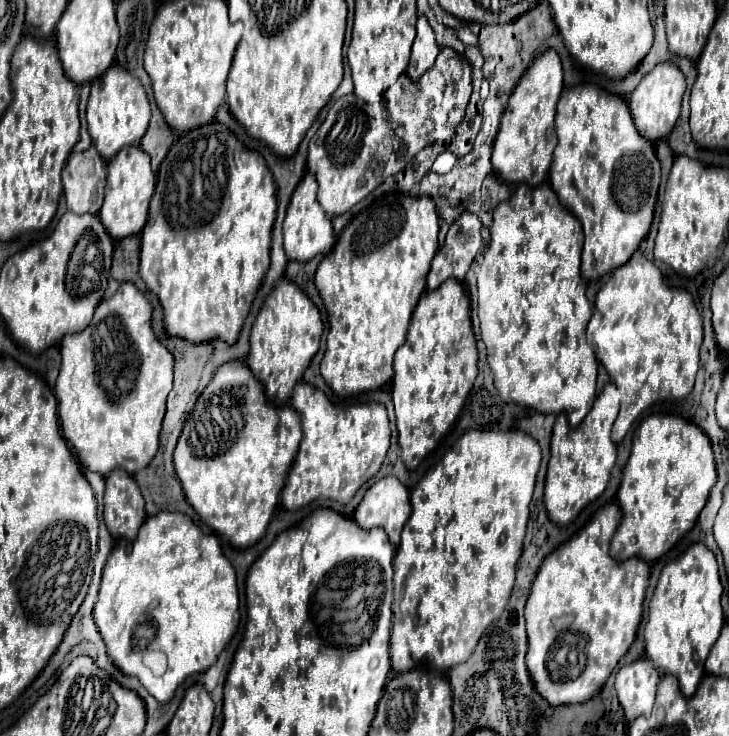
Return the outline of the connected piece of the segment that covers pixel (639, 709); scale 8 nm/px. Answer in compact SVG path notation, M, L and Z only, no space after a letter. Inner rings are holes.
M638 658L618 670L616 692L624 708L626 720L634 720L636 716L650 712L650 708L654 706L658 682L660 672L654 668L650 658Z

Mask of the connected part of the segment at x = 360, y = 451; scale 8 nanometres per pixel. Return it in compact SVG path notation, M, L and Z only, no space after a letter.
M306 382L296 384L292 406L302 416L304 438L286 478L282 504L288 510L298 510L318 498L330 498L342 504L350 502L358 488L380 470L386 458L390 446L390 420L386 408L378 402L338 408L324 396L324 392Z

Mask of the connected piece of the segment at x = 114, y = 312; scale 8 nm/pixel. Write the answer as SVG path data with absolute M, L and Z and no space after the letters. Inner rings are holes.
M122 282L114 296L98 304L92 322L86 330L62 338L62 366L56 380L58 418L64 440L76 452L82 466L108 474L116 466L134 474L150 464L158 450L158 436L166 412L166 398L172 390L174 358L158 340L152 328L152 304L130 282ZM130 354L138 362L128 362Z

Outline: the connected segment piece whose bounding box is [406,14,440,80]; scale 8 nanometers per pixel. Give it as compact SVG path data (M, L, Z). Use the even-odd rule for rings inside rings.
M418 14L418 22L416 22L416 40L412 46L412 54L410 54L410 64L406 74L412 80L418 80L436 60L438 56L438 42L434 40L434 32L426 20L424 14Z

